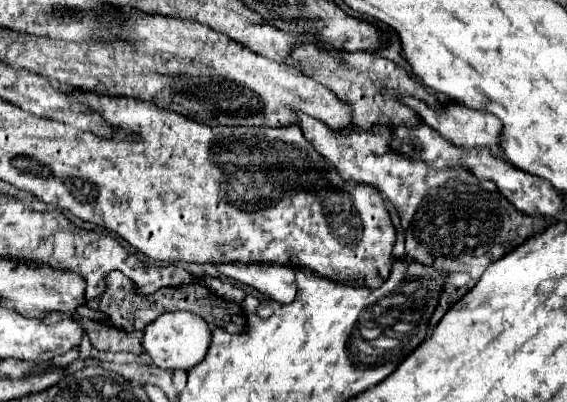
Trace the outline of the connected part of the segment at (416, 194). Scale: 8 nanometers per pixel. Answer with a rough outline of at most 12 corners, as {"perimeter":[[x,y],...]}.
{"perimeter":[[298,114],[344,180],[398,212],[406,258],[478,280],[544,232],[490,180],[334,134]]}

